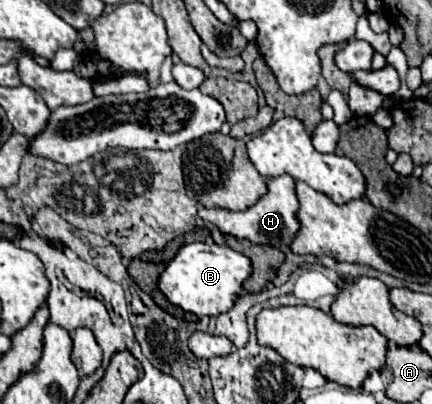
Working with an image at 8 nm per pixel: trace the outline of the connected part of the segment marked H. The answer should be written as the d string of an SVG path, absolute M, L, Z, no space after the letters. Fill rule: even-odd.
M285 174L281 178L269 178L267 188L269 188L269 192L265 194L265 198L261 198L255 206L251 206L245 212L199 208L199 216L205 222L211 222L213 226L217 226L223 234L233 234L235 238L245 238L253 244L267 244L267 246L275 246L279 250L285 250L285 248L289 248L289 244L293 242L295 234L301 228L301 224L297 220L299 200L295 196L295 182L293 182L293 178L289 178Z

